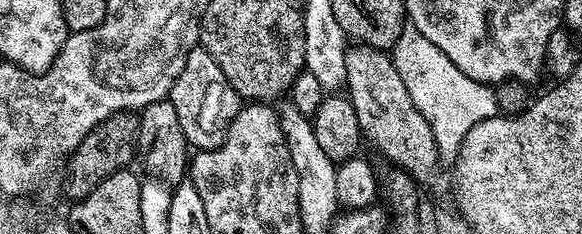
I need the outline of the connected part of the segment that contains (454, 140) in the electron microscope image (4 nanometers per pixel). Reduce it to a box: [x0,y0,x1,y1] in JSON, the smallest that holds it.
[392,26,499,164]

